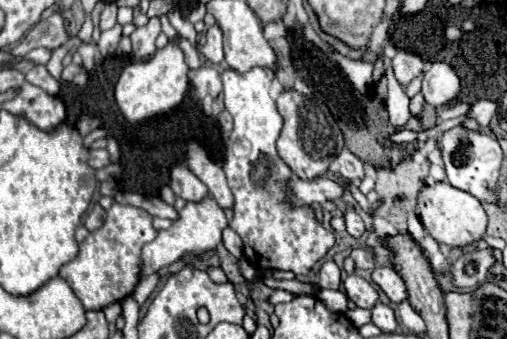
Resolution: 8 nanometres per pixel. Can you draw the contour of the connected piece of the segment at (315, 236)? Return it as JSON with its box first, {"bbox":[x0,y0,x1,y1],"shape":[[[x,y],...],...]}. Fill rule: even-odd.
{"bbox":[222,67,334,275],"shape":[[[254,67],[244,75],[226,69],[222,73],[222,83],[224,107],[234,119],[223,161],[228,185],[234,193],[234,219],[230,221],[230,227],[244,241],[244,257],[260,271],[286,269],[296,275],[308,275],[334,245],[334,233],[316,221],[310,205],[302,205],[300,209],[288,205],[288,181],[292,179],[292,171],[280,159],[276,149],[282,117],[270,97],[270,77],[260,67]],[[280,197],[284,197],[284,205],[280,205]]]}

